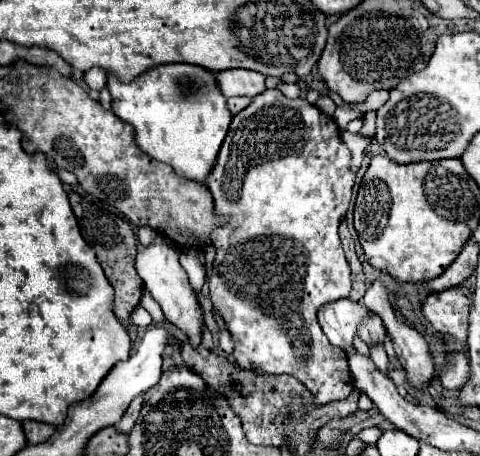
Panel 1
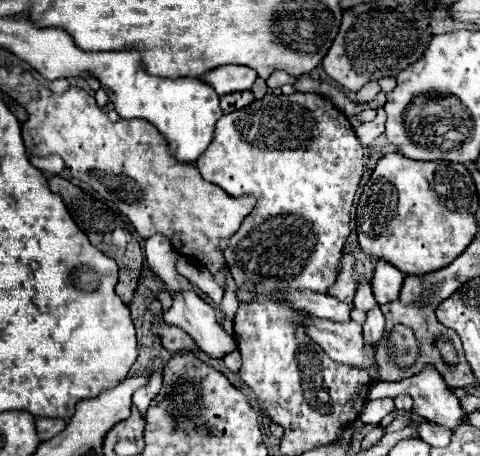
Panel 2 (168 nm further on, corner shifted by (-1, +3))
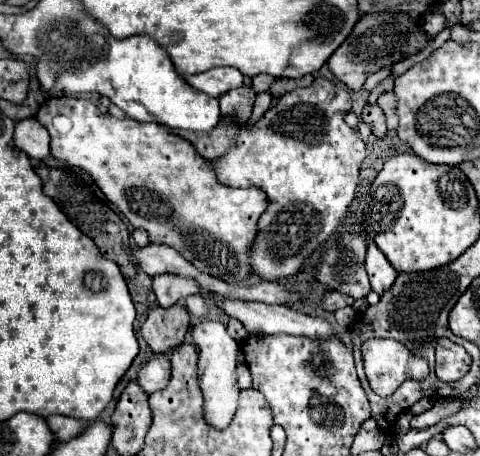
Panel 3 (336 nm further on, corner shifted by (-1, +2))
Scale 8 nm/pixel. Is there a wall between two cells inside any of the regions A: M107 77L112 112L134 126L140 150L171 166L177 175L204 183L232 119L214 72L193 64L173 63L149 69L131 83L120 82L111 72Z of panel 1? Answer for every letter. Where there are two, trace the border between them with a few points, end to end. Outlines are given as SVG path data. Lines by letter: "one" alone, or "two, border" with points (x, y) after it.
A: one

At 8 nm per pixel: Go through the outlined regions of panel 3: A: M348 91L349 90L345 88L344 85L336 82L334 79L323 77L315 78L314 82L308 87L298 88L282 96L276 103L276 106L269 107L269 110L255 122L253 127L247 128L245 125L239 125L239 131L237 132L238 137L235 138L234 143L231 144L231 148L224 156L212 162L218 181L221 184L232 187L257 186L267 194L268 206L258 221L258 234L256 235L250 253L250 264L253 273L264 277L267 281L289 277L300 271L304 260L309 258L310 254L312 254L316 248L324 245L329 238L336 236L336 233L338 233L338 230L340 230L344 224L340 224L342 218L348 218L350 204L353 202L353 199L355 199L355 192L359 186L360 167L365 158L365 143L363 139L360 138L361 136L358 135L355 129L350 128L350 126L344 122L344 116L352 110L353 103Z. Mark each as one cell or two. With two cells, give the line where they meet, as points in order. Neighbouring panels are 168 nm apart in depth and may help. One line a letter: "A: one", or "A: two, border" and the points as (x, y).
A: one

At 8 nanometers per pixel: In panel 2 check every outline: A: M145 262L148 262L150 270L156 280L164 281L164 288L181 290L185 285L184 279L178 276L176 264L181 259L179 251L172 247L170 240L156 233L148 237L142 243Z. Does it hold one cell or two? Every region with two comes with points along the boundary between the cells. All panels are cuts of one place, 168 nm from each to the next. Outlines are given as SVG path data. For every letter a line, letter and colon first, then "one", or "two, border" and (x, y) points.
A: one

